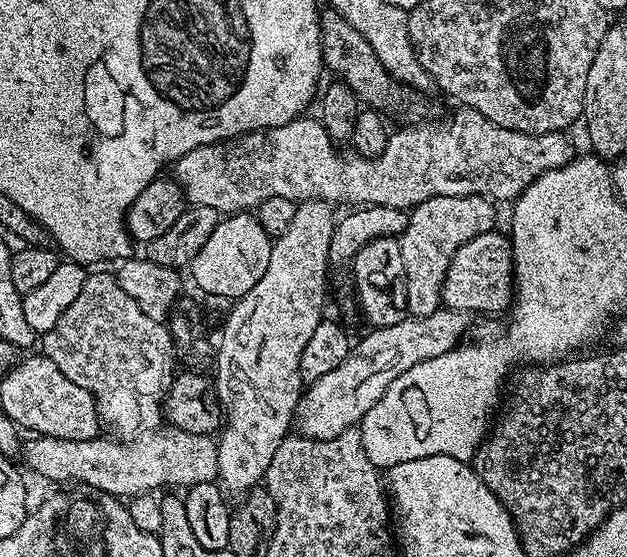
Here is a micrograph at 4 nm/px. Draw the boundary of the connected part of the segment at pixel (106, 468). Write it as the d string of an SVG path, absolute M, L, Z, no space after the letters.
M164 426L165 428L157 428L154 432L145 432L138 438L134 444L120 444L117 440L104 440L104 438L98 438L95 440L64 440L63 438L51 438L50 436L34 435L33 440L26 439L23 444L23 461L37 476L42 476L45 480L69 480L71 478L75 480L82 480L85 484L90 484L93 488L98 488L98 493L115 496L118 498L132 498L134 496L144 496L152 493L153 488L161 488L164 484L182 484L182 489L188 490L195 484L207 484L218 479L217 475L217 446L218 441L214 439L212 435L204 436L203 434L188 433L187 430L175 428L172 426Z

